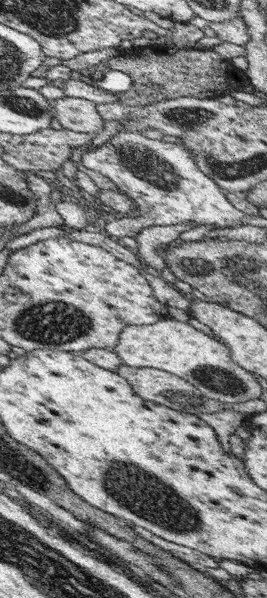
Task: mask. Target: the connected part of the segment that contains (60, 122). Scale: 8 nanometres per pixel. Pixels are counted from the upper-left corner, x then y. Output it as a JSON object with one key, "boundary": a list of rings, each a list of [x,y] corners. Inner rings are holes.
{"boundary":[[[66,97],[52,101],[56,109],[55,125],[78,133],[100,132],[104,126],[97,103]]]}

